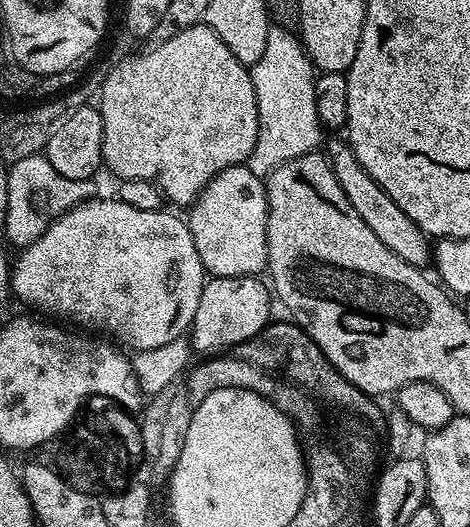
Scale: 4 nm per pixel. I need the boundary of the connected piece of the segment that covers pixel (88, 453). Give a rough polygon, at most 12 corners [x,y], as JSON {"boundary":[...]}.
{"boundary":[[108,406],[80,414],[55,463],[96,497],[132,482],[140,420]]}

